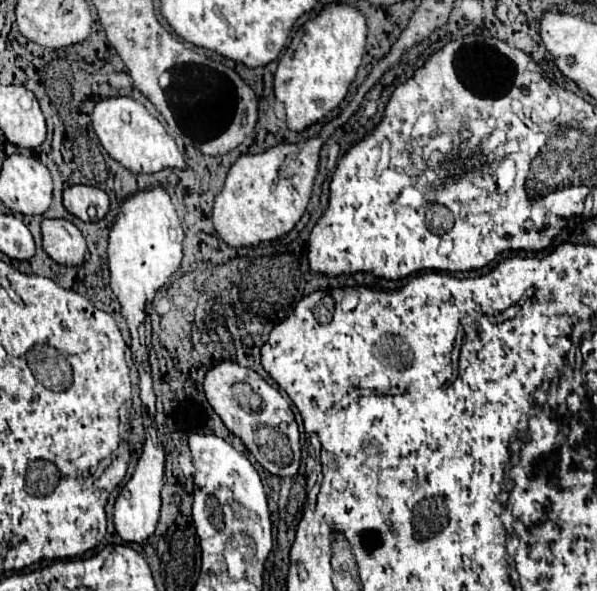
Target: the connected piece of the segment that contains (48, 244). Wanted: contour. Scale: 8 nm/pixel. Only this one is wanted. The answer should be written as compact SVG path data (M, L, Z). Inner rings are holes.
M41 220L41 240L45 252L59 264L79 266L85 260L85 238L69 220Z

